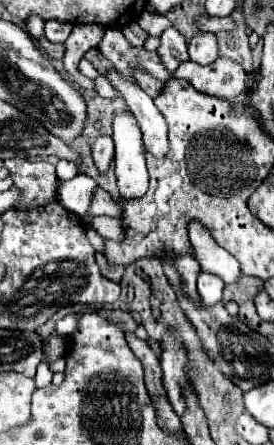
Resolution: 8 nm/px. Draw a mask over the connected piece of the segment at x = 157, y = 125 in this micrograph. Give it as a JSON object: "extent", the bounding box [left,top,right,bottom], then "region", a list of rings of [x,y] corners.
{"extent":[106,72,170,158],"region":[[[108,72],[106,78],[110,84],[124,96],[130,112],[136,116],[140,130],[144,134],[144,146],[154,158],[166,158],[170,144],[168,144],[168,124],[160,110],[156,108],[154,100],[136,84],[128,84],[128,80],[120,80],[116,72]]]}

